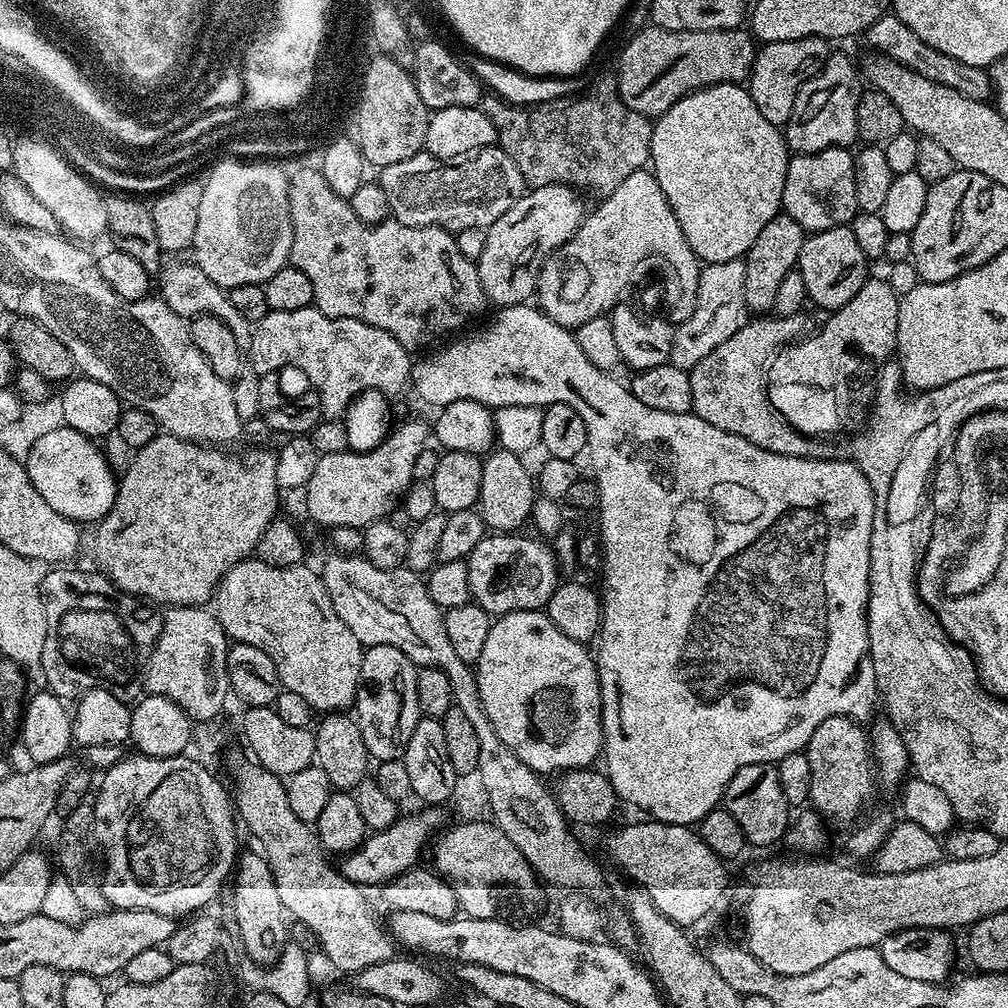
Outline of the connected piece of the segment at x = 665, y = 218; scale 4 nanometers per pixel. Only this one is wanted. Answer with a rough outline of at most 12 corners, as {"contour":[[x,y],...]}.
{"contour":[[651,171],[630,174],[540,267],[569,330],[607,317],[648,252],[690,288],[690,250]]}

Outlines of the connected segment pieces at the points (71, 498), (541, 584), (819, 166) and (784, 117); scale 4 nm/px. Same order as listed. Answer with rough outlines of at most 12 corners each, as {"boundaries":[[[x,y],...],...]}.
{"boundaries":[[[63,426],[26,467],[42,499],[81,526],[104,519],[117,473],[93,437]],[[485,535],[472,600],[493,617],[541,611],[560,583],[537,537]],[[848,148],[788,161],[783,215],[811,234],[857,214]],[[820,36],[759,45],[746,87],[766,122],[788,123],[820,73]]]}

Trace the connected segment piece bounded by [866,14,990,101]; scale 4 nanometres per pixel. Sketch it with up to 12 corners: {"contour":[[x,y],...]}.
{"contour":[[895,14],[868,27],[873,53],[950,86],[989,99],[985,69],[926,46]]}

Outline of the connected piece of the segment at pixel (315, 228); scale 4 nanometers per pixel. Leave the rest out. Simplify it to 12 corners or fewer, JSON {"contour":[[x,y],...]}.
{"contour":[[319,167],[288,177],[313,305],[404,348],[486,305],[438,226],[364,224]]}

